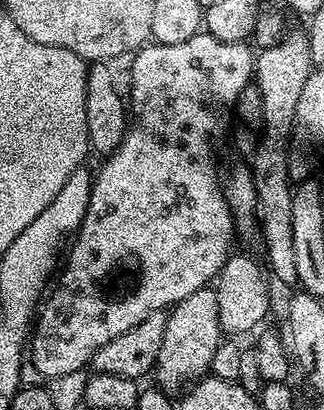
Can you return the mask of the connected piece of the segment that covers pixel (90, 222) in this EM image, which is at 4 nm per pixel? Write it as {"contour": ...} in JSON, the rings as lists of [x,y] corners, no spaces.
{"contour":[[[201,32],[199,34],[195,34],[194,36],[190,36],[190,40],[182,40],[182,44],[162,44],[161,42],[156,42],[155,44],[145,44],[140,47],[139,50],[135,51],[131,55],[130,61],[132,61],[132,67],[128,70],[128,90],[126,86],[126,98],[130,103],[130,125],[128,131],[124,134],[124,139],[122,140],[122,144],[118,144],[118,148],[115,152],[110,155],[107,155],[103,159],[104,162],[100,166],[100,171],[97,169],[95,171],[93,180],[92,180],[92,191],[90,192],[90,204],[86,208],[86,216],[83,220],[80,221],[80,229],[75,231],[74,237],[70,242],[70,249],[67,251],[68,254],[68,263],[63,263],[62,273],[59,275],[60,283],[56,286],[56,291],[53,292],[52,295],[49,293],[47,295],[46,301],[39,307],[38,317],[34,322],[34,333],[30,338],[30,358],[32,354],[32,360],[30,360],[31,365],[36,368],[38,373],[41,376],[41,379],[51,380],[56,377],[64,376],[66,373],[70,372],[78,372],[79,370],[85,369],[91,363],[93,356],[98,352],[98,348],[102,348],[102,344],[110,344],[110,340],[114,340],[117,336],[122,336],[122,332],[130,332],[130,328],[134,328],[138,324],[142,324],[142,320],[146,320],[153,314],[154,312],[158,312],[159,310],[167,311],[169,308],[173,306],[177,306],[179,302],[182,300],[186,300],[186,296],[190,296],[194,292],[198,292],[199,290],[205,289],[215,279],[216,275],[219,274],[220,269],[224,267],[224,261],[230,256],[230,251],[233,249],[232,246],[232,230],[234,231],[234,219],[232,217],[232,213],[230,212],[230,208],[228,207],[228,202],[224,199],[224,192],[222,189],[222,178],[221,175],[216,175],[216,158],[212,153],[216,150],[216,138],[220,138],[224,134],[224,129],[229,129],[230,119],[234,114],[234,107],[236,105],[236,101],[238,100],[238,96],[242,92],[242,88],[246,88],[254,78],[254,50],[251,45],[247,41],[236,42],[236,43],[224,43],[218,41],[215,36],[209,34],[207,32]]]}

